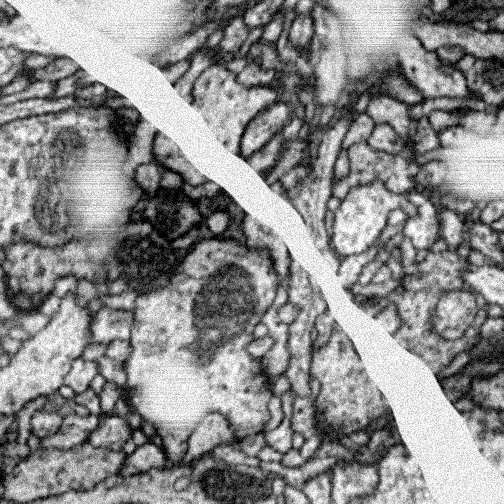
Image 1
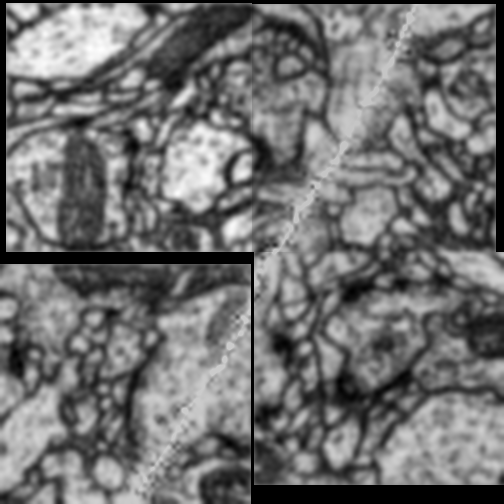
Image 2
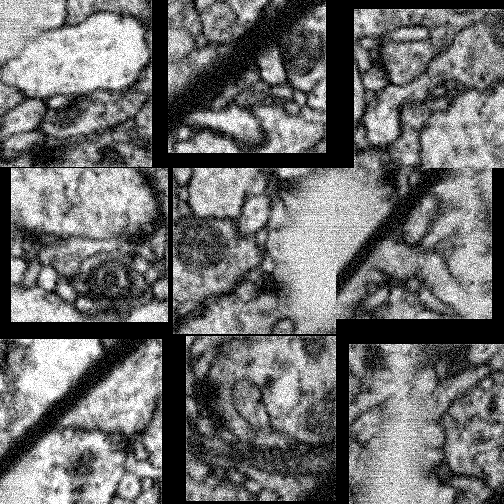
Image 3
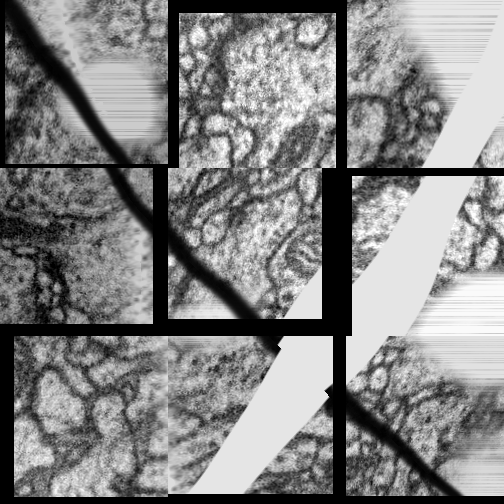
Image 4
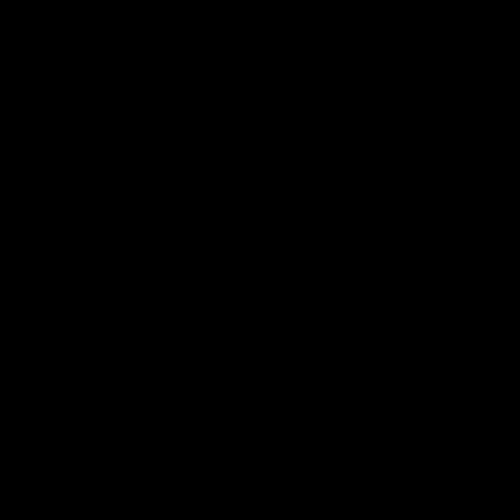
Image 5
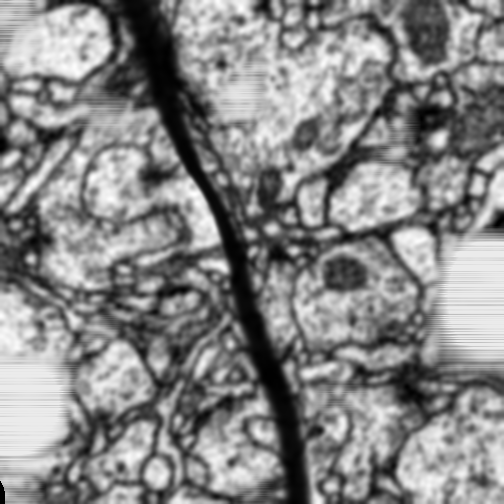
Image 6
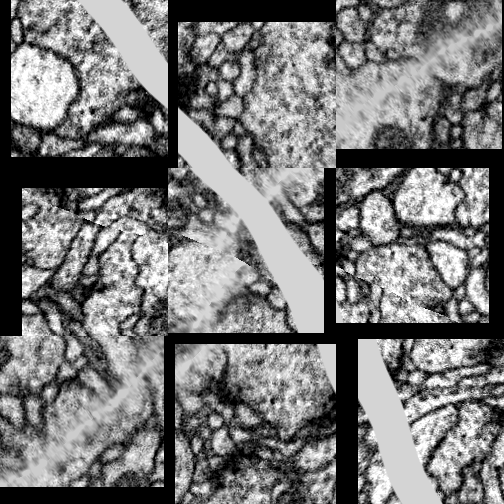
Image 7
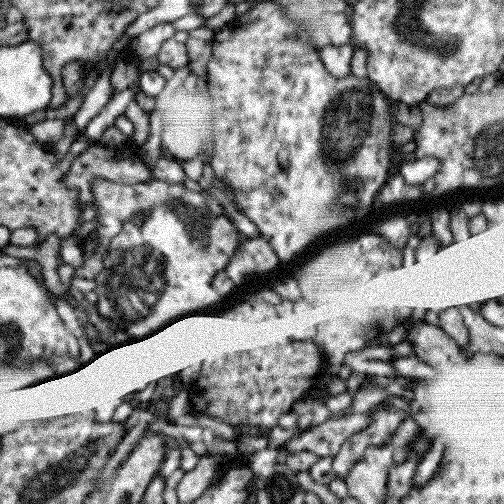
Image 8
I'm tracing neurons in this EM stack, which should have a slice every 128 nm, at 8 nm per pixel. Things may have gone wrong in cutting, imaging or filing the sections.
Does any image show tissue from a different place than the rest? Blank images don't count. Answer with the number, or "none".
none

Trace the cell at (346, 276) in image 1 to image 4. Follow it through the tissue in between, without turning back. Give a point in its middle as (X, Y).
(487, 252)

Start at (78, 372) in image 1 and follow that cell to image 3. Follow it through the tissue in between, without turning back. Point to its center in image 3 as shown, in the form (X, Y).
(413, 230)

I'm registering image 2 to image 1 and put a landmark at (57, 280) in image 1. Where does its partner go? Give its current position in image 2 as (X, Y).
(77, 302)

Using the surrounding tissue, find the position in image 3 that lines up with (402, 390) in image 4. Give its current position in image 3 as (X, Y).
(370, 25)

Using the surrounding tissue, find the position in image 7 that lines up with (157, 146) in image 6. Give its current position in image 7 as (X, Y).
(157, 221)

